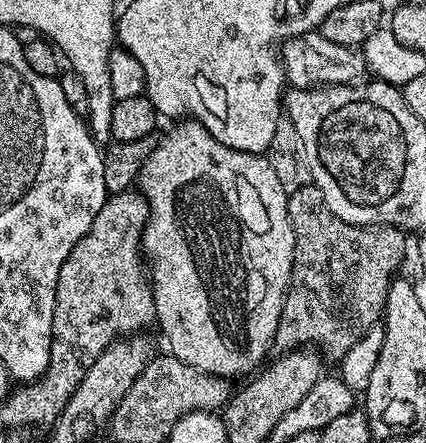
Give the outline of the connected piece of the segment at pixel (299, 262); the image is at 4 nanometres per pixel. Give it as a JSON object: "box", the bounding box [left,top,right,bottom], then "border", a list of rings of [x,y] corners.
{"box":[274,184,405,359],"border":[[[311,184],[298,188],[295,192],[289,194],[288,215],[290,216],[290,224],[294,228],[294,236],[296,237],[296,243],[294,244],[294,264],[292,265],[292,279],[288,285],[288,295],[284,301],[282,316],[278,320],[278,332],[276,333],[274,343],[275,349],[280,352],[287,352],[301,348],[318,348],[319,353],[325,359],[342,359],[346,356],[346,352],[350,352],[350,348],[354,348],[354,344],[358,344],[358,340],[362,340],[362,336],[366,336],[370,332],[372,326],[377,325],[381,321],[388,289],[392,287],[392,279],[397,277],[399,271],[396,269],[399,268],[400,261],[404,258],[405,231],[394,226],[373,228],[370,226],[355,226],[354,224],[350,224],[346,220],[334,216],[334,212],[330,212],[330,208],[324,202],[322,192],[317,186]]]}

